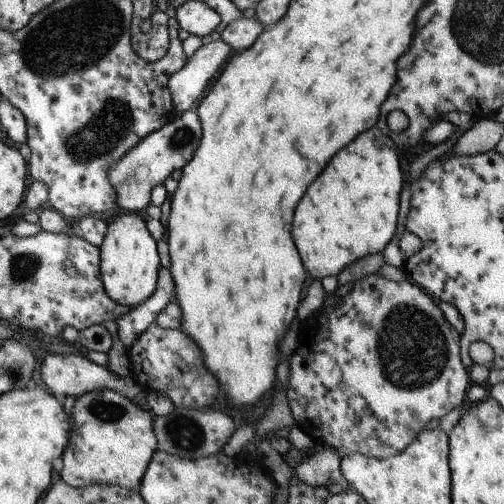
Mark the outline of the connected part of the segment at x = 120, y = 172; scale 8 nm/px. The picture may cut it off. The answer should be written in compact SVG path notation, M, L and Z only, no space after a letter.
M195 109L183 112L176 120L160 127L146 139L143 139L132 151L129 151L117 164L108 170L108 180L117 189L117 206L120 211L140 212L150 202L150 190L160 185L170 172L182 170L190 162L190 158L197 152L202 138L201 117Z

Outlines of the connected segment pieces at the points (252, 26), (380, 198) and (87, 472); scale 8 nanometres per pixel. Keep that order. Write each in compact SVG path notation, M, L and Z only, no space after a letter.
M238 18L221 27L221 39L234 52L250 48L264 32L264 25L256 18Z
M372 128L358 136L350 148L342 148L342 152L328 162L322 176L318 176L302 196L292 222L292 238L302 260L306 260L306 270L314 278L337 276L354 262L381 254L392 240L398 228L400 193L406 184L397 150L397 145L389 136L378 128Z
M98 390L77 397L71 414L74 423L70 446L62 456L63 469L59 473L62 480L74 488L112 484L138 489L158 448L150 414L114 390Z

